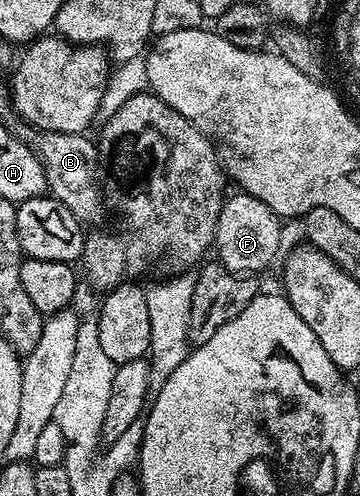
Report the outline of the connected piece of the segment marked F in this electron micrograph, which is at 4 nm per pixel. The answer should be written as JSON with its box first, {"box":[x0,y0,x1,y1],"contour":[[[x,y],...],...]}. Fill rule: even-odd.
{"box":[215,193,282,275],"contour":[[[244,193],[230,194],[221,205],[215,236],[216,258],[221,266],[238,275],[249,275],[269,267],[281,251],[282,220],[263,201]]]}

